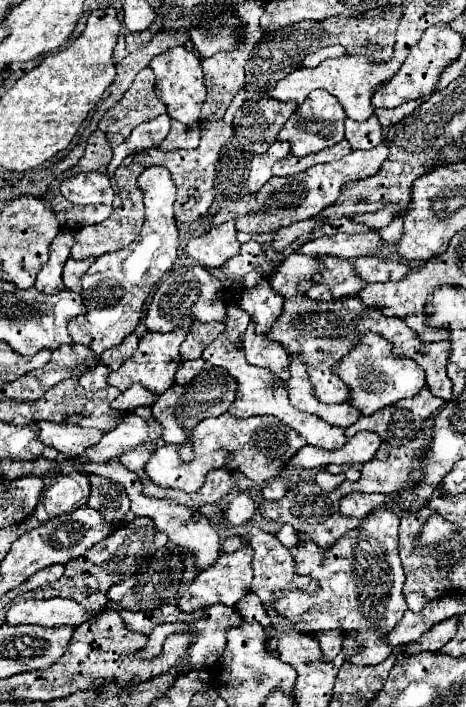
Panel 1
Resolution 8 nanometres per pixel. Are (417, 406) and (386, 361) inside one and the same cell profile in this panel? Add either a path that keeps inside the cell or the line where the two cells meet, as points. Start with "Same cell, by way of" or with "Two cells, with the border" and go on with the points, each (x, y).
Two cells, with the border (362, 416), (373, 415), (373, 413), (385, 408), (387, 405), (417, 396), (417, 393), (420, 393), (426, 384)

